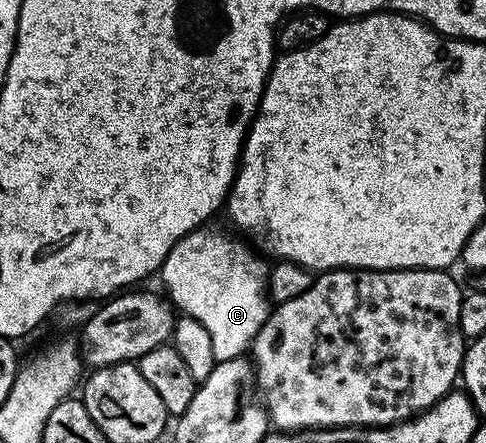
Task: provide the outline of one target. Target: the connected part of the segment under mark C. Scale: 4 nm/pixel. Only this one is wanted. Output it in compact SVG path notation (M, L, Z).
M211 227L186 233L173 246L163 260L161 276L170 304L209 331L216 361L228 361L250 350L251 341L265 323L269 312L268 270L265 265L263 269L264 258L246 240L230 237L223 229L207 228Z

